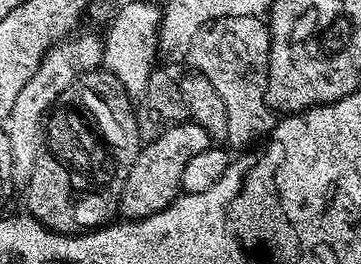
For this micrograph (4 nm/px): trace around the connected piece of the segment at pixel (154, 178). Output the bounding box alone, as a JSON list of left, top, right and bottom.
[120,120,212,220]

